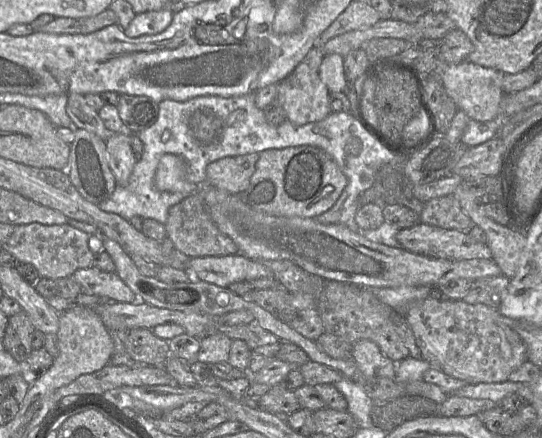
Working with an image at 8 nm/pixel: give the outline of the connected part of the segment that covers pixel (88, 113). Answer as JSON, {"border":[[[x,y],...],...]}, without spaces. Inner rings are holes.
{"border":[[[71,93],[67,97],[66,112],[74,129],[85,129],[104,141],[113,134],[105,127],[98,112],[86,103],[84,95]]]}

